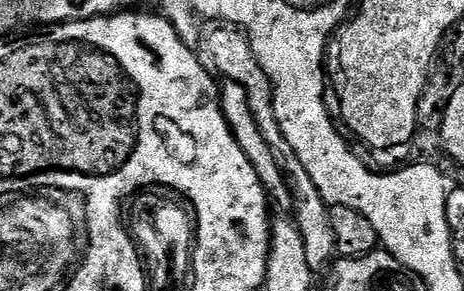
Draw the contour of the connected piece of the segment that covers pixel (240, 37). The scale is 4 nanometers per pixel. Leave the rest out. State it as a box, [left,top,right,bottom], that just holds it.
[206,25,336,275]

